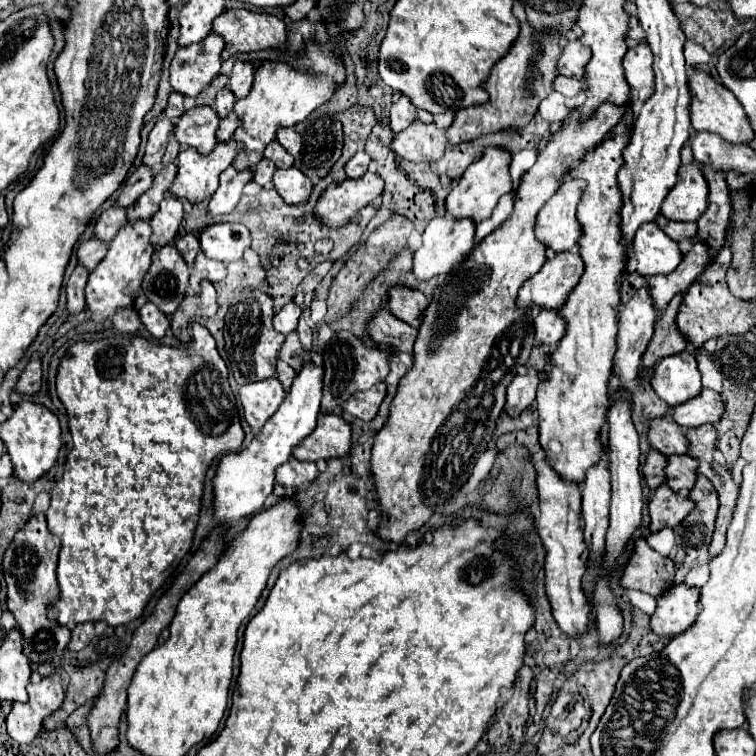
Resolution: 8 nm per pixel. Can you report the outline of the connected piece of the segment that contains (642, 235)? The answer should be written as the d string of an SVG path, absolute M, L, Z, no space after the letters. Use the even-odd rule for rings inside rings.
M655 223L643 225L643 229L639 229L639 233L635 233L633 253L637 255L637 273L643 277L653 277L659 273L667 275L681 263L681 251L679 251L677 243L673 239L669 239L665 233L661 233L661 229Z

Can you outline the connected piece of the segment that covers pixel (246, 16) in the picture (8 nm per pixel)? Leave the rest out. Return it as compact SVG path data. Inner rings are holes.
M247 9L221 13L215 19L213 31L225 39L223 59L237 53L283 49L287 43L287 31L281 19L265 13L251 13Z

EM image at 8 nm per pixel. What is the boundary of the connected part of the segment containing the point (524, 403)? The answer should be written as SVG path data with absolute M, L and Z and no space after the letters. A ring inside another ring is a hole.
M529 367L525 375L517 375L507 387L507 403L505 403L507 415L517 417L523 409L527 409L535 401L535 391L543 381L545 375L533 367Z

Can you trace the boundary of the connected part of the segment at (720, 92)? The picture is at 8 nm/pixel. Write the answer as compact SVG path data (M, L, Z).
M695 69L695 73L691 75L689 85L691 85L691 97L693 97L691 125L695 127L695 131L715 133L731 145L749 145L755 139L755 131L751 129L749 117L747 117L743 105L737 101L737 97L731 91L727 91L723 85L715 83L709 75L705 75L699 69Z

